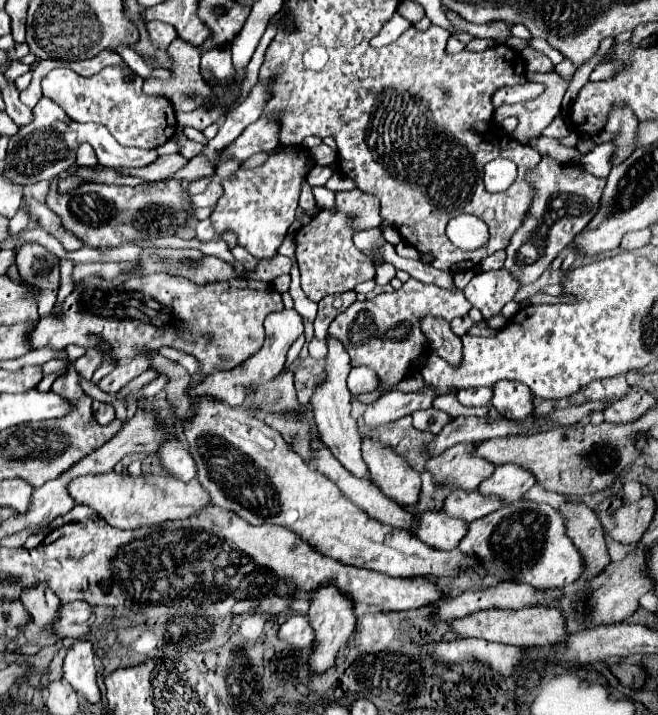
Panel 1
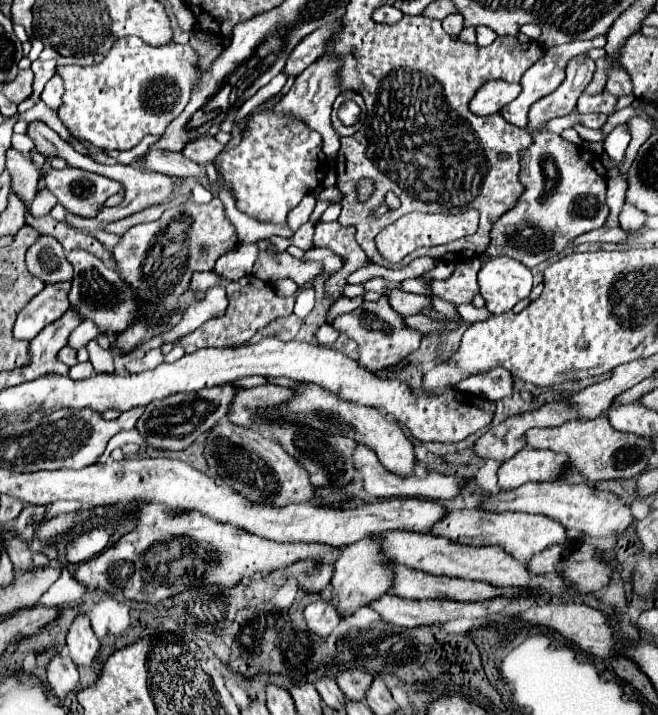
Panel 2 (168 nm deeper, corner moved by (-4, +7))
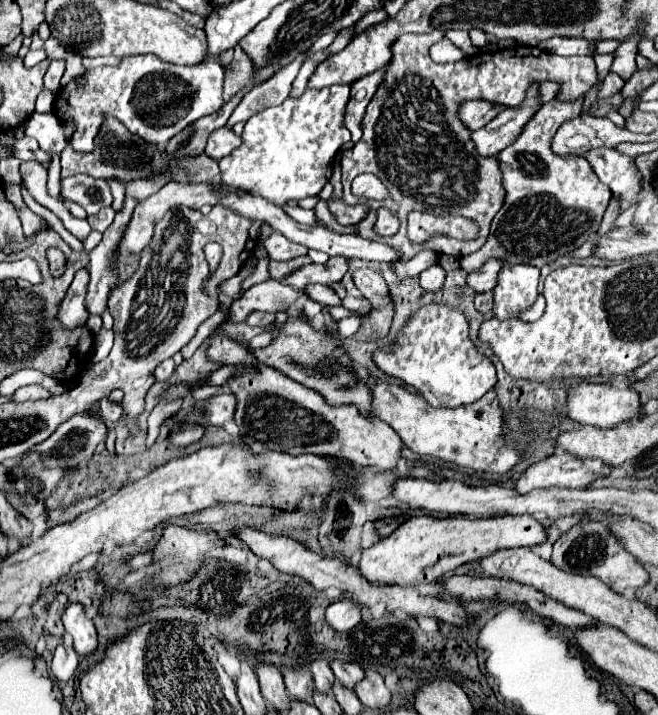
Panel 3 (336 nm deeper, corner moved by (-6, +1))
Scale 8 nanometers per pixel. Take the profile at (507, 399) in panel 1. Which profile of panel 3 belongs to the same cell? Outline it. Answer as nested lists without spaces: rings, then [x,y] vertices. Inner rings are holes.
[[[431,302],[421,306],[397,332],[393,344],[373,350],[371,356],[381,372],[413,386],[435,408],[473,404],[497,382],[493,362],[481,354],[469,338],[469,322],[465,314],[447,304]]]

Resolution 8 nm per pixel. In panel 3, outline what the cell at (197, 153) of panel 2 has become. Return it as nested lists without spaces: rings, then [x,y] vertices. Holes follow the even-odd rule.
[[[223,126],[223,128],[217,128],[217,130],[211,132],[209,142],[207,142],[207,148],[205,148],[205,154],[211,156],[211,158],[215,158],[215,160],[221,160],[231,150],[235,150],[239,144],[243,144],[241,136],[235,134],[233,128]]]

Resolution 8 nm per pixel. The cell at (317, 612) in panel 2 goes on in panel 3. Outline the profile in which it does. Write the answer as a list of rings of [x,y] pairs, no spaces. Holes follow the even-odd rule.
[[[337,600],[327,608],[325,618],[337,632],[345,632],[361,622],[361,606],[353,600]]]

